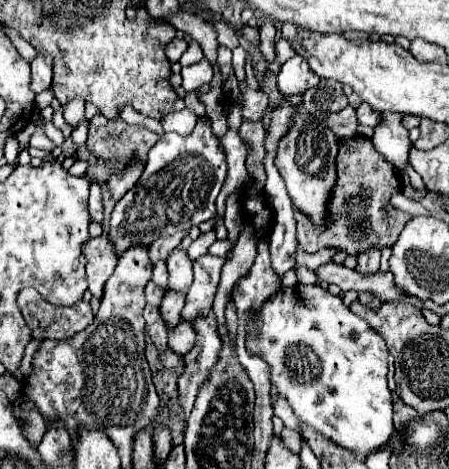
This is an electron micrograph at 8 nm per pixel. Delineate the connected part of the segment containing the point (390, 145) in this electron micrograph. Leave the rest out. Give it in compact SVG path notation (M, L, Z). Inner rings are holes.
M382 113L372 135L376 151L394 163L398 171L408 167L408 151L412 147L408 129L402 127L402 117L402 113Z

